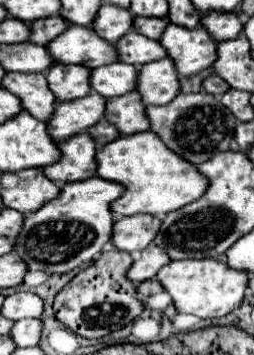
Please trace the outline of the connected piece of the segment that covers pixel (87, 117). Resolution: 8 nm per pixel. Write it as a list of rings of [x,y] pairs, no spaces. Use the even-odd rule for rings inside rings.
[[[89,94],[73,102],[61,102],[55,106],[49,122],[45,122],[47,132],[57,142],[67,140],[69,136],[75,136],[87,130],[89,126],[97,124],[103,112],[105,112],[105,98],[97,94]]]

